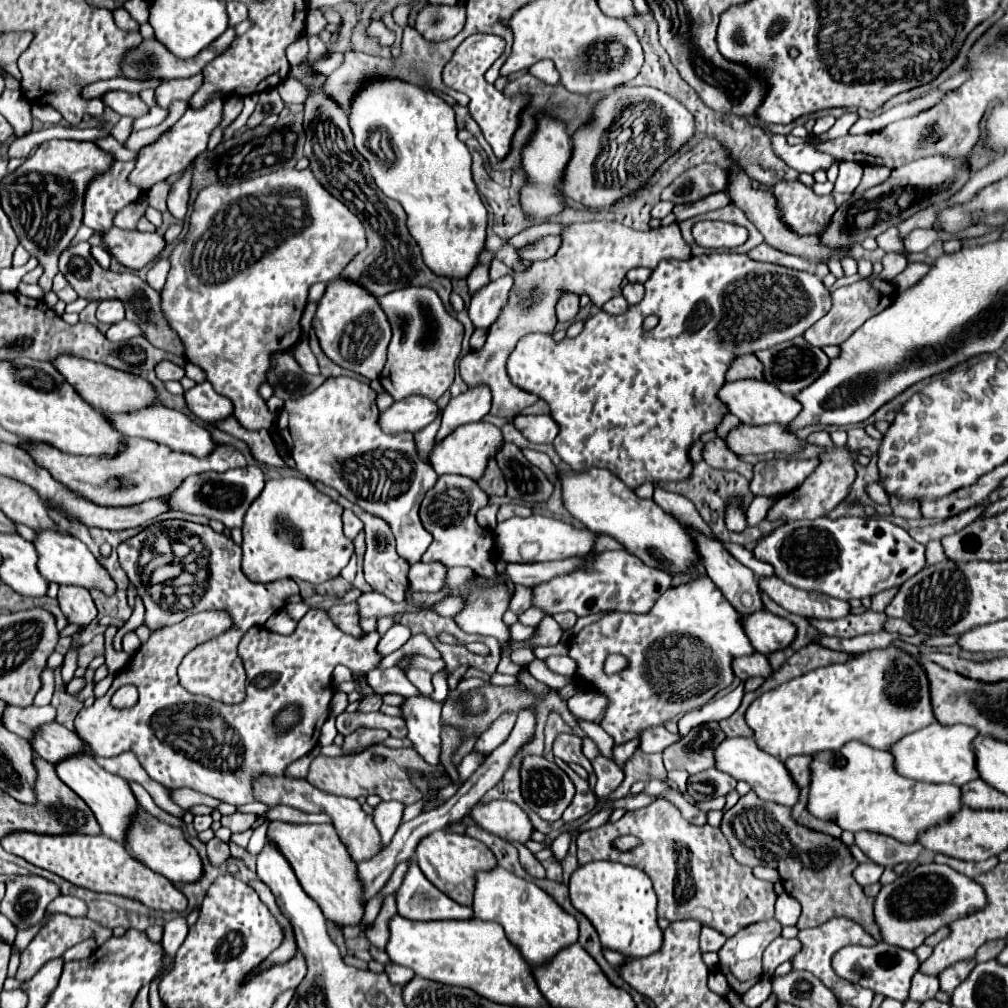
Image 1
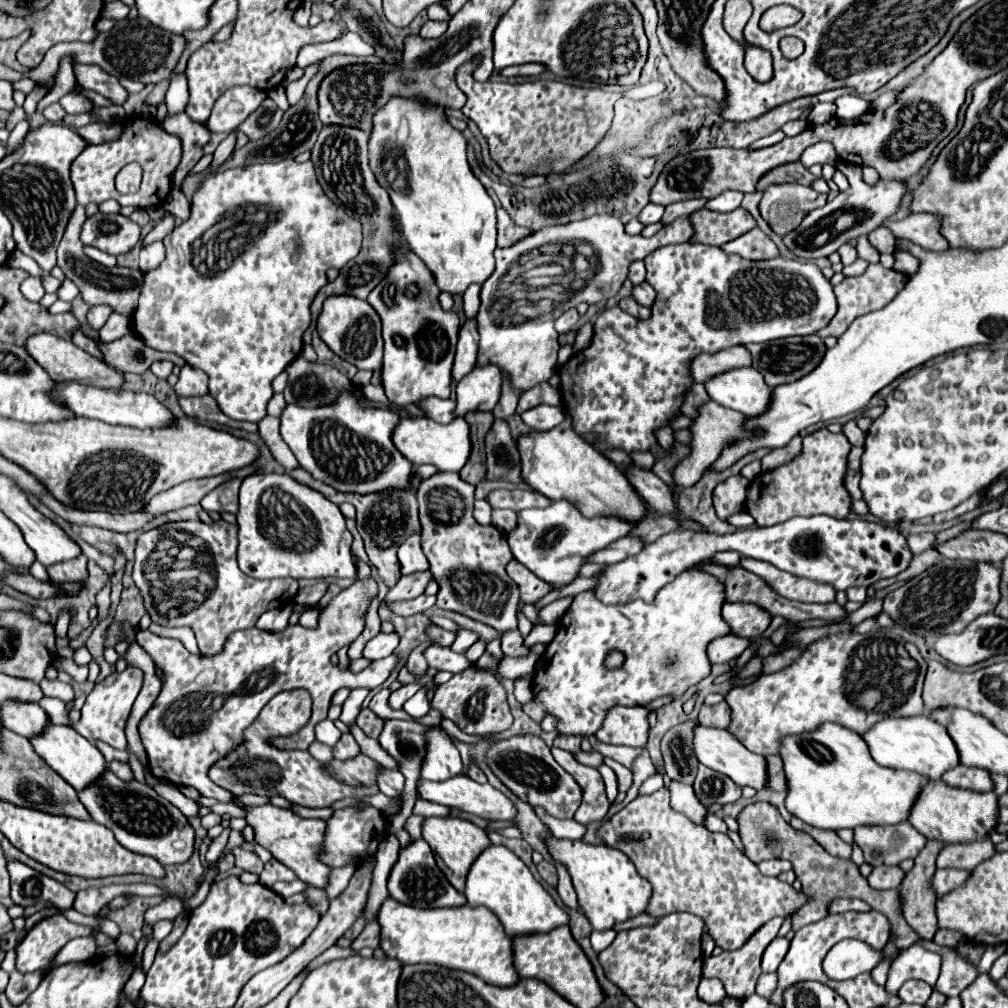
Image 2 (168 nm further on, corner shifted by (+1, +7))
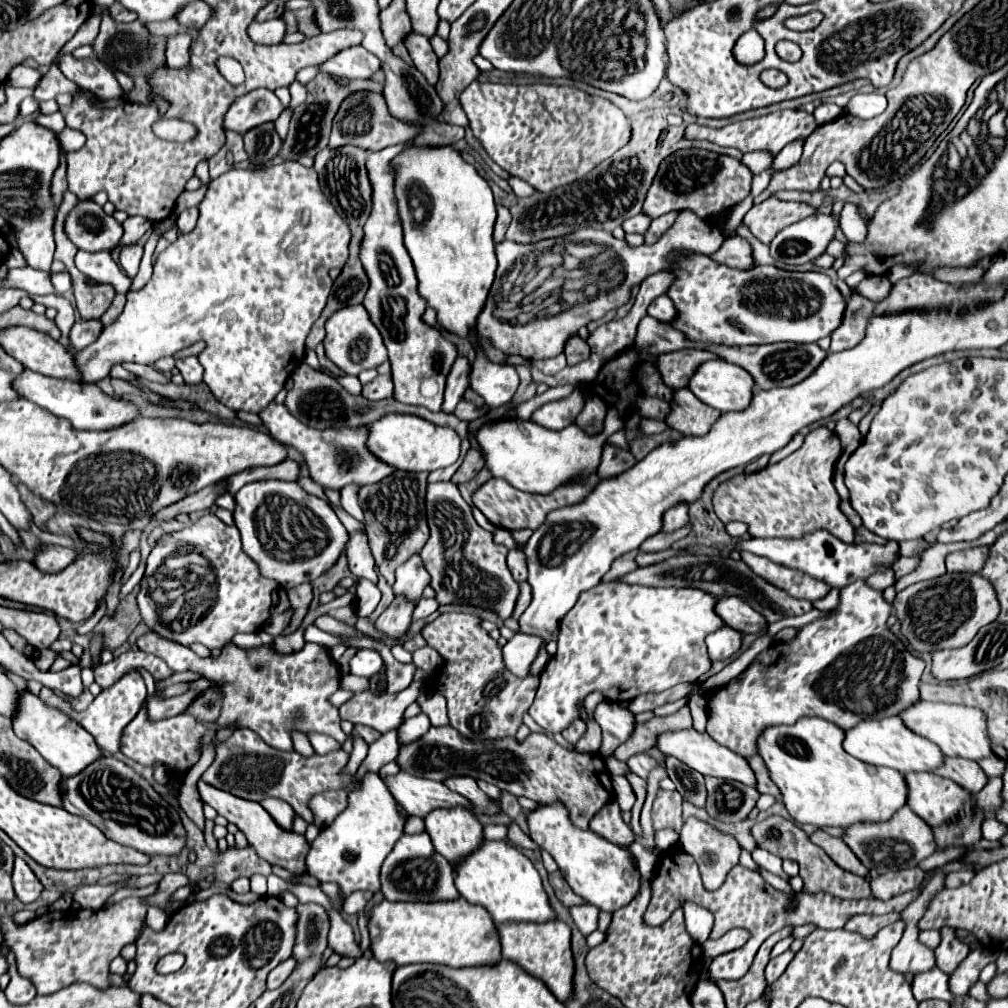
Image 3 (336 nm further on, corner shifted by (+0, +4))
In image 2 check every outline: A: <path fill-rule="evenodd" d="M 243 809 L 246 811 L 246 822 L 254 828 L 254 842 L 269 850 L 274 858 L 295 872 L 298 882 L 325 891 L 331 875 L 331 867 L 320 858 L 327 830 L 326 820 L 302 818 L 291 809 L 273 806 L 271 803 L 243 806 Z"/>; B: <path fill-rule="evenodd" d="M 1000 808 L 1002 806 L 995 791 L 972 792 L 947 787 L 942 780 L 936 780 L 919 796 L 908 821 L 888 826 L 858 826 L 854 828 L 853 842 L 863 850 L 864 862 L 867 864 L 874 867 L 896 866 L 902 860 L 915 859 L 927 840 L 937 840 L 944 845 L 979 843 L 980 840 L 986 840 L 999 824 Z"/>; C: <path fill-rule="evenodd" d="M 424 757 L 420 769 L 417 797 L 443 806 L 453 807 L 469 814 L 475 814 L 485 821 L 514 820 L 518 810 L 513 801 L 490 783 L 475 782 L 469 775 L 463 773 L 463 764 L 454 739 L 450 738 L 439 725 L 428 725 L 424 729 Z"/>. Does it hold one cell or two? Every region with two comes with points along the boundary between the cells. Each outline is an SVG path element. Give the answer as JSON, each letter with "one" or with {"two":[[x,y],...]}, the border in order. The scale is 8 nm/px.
{"A":"one","B":{"two":[[908,820],[917,831],[927,839]]},"C":{"two":[[462,773],[457,773],[444,780],[420,781]]}}

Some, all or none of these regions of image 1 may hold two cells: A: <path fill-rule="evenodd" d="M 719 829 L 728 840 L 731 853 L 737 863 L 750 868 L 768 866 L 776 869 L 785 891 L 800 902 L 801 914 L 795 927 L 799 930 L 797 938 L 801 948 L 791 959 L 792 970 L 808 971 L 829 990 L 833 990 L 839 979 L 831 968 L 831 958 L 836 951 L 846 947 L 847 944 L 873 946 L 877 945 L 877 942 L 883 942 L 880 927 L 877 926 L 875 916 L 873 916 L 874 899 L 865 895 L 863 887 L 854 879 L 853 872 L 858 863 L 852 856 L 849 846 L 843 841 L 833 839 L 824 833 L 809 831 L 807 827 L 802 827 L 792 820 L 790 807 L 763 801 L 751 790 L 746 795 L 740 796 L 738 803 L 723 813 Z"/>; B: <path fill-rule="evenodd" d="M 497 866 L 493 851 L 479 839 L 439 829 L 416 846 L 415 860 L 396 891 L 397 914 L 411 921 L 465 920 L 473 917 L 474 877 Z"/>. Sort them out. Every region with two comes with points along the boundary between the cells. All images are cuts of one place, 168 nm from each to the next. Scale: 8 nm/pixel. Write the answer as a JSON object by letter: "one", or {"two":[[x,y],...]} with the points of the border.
{"A":{"two":[[799,931],[822,924],[829,918],[848,916],[869,932],[877,941]]},"B":{"two":[[415,859],[423,874],[434,885],[458,903],[470,906]]}}

